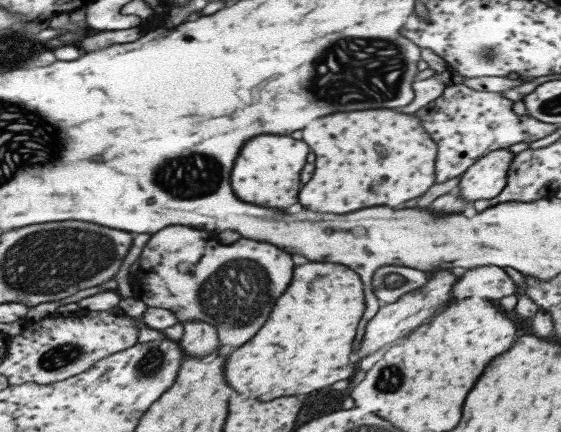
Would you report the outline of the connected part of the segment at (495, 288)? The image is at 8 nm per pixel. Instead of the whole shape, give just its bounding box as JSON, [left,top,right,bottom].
[452,267,517,299]

